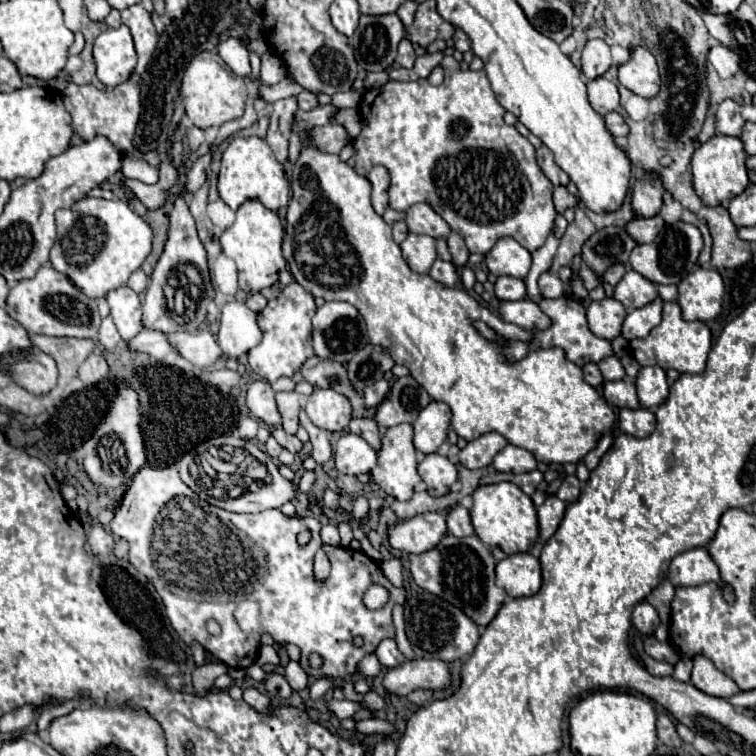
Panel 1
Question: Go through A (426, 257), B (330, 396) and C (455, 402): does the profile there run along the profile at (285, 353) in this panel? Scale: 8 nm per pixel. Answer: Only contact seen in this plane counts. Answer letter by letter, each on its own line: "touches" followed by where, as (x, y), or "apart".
A: apart
B: apart
C: touches (304, 288)

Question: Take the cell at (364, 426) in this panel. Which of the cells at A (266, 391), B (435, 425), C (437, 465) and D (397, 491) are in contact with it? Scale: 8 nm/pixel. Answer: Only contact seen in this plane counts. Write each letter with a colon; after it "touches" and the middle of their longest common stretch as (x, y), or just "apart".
A: apart
B: apart
C: apart
D: touches (381, 444)

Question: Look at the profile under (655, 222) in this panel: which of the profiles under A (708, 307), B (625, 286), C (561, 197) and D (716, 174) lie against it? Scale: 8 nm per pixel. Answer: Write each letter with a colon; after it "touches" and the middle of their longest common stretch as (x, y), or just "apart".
A: apart
B: apart
C: apart
D: apart

